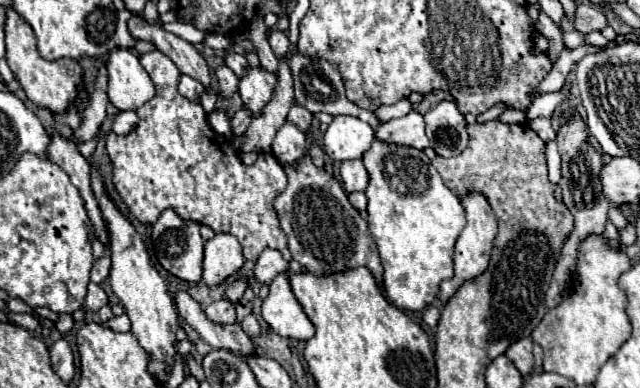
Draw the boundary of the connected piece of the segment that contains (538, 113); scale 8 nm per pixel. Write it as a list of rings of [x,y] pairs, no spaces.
[[[564,85],[560,91],[556,91],[556,93],[550,93],[550,95],[542,95],[542,97],[538,97],[538,99],[534,99],[532,101],[532,105],[530,105],[530,109],[526,111],[526,117],[530,117],[530,119],[534,119],[534,117],[552,117],[552,113],[554,113],[554,109],[562,103],[562,101],[570,101],[570,99],[574,99],[574,93],[570,91],[570,87],[568,85]]]

